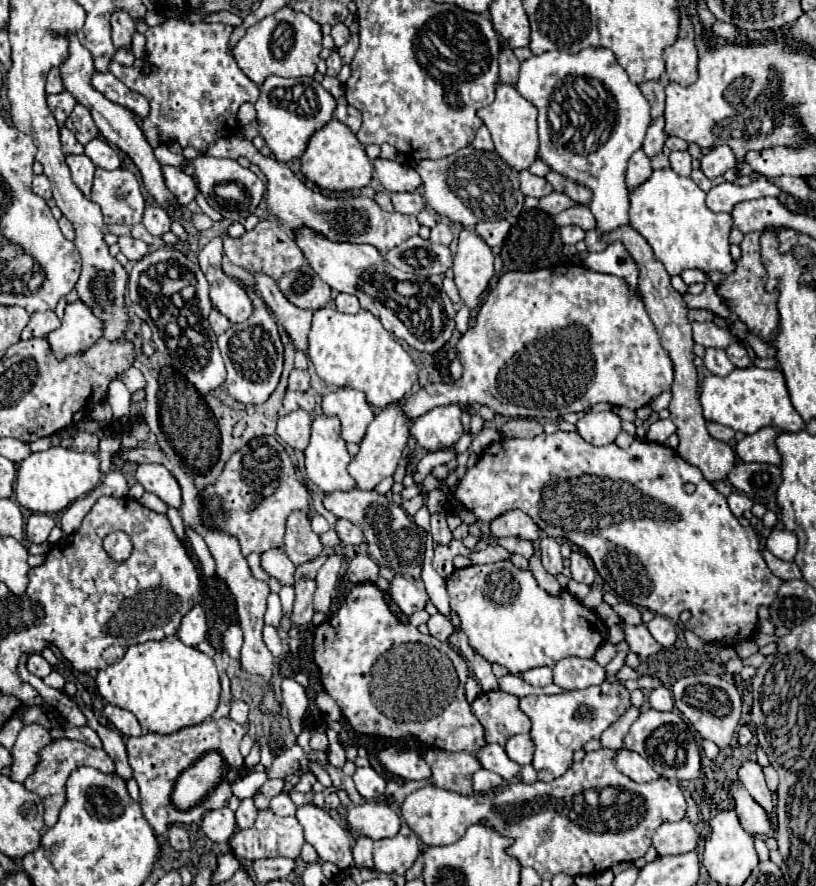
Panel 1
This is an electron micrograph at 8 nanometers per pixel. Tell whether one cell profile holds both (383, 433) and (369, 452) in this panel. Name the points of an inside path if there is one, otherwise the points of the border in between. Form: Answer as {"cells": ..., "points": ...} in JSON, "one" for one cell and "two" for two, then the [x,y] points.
{"cells":"one","points":[[372,441]]}

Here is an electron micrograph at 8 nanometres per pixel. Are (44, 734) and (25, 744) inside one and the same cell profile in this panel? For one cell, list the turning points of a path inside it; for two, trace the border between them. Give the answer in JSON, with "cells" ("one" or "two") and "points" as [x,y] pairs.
{"cells":"one","points":[[34,736]]}

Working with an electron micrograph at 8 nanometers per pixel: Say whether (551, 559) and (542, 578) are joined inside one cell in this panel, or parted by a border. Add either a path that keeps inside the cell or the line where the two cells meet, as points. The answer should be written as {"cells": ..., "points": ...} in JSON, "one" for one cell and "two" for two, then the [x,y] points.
{"cells":"two","points":[[538,550],[541,554],[541,562],[544,566],[544,569],[550,575],[553,575],[555,578],[557,578]]}

